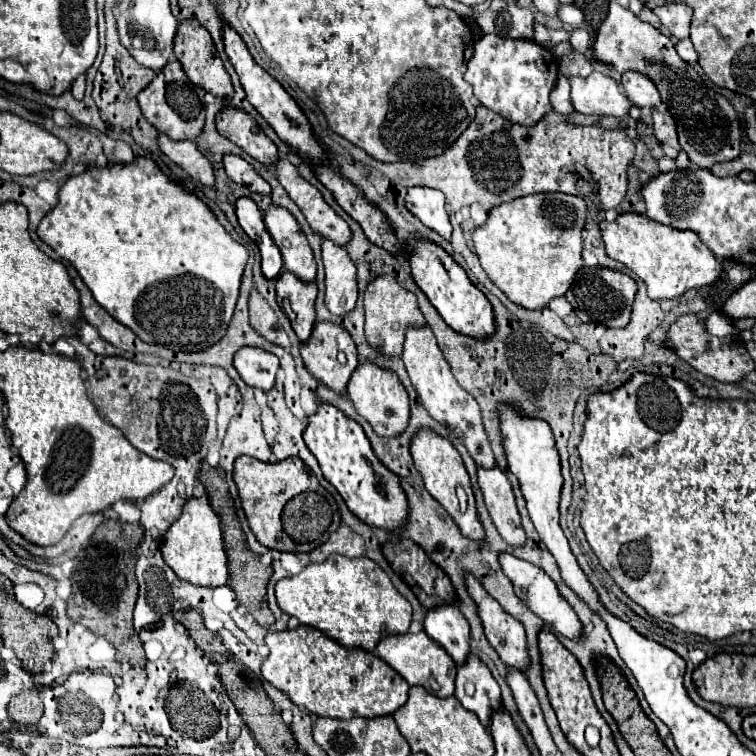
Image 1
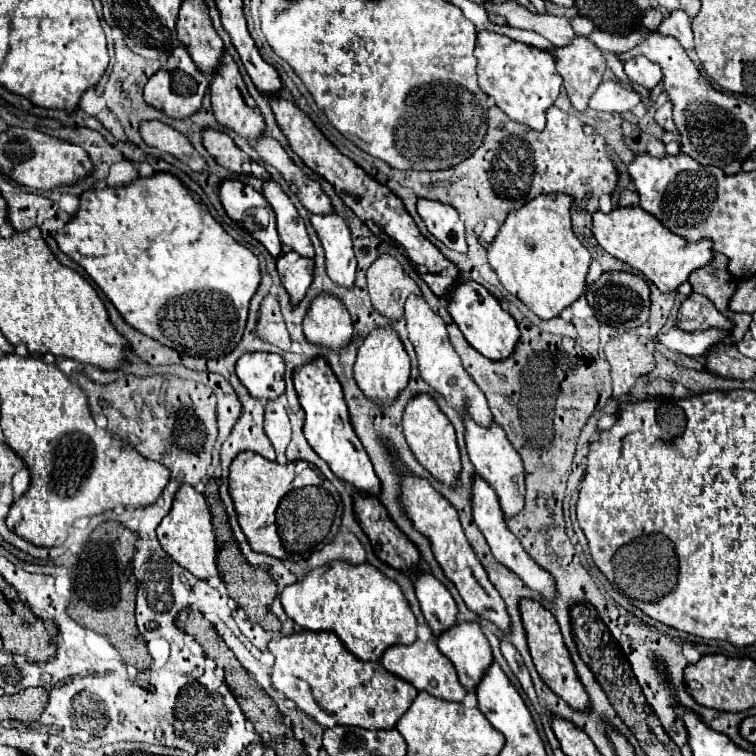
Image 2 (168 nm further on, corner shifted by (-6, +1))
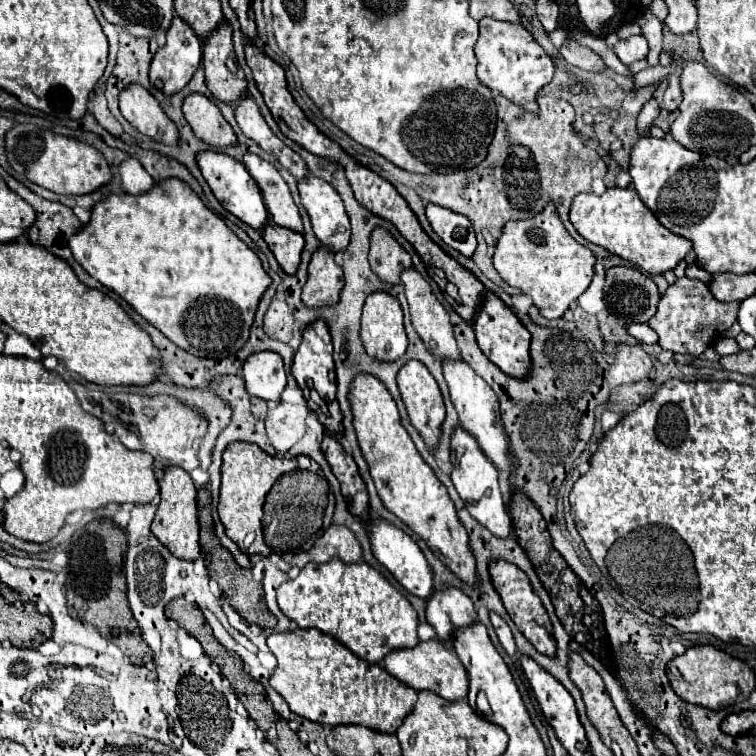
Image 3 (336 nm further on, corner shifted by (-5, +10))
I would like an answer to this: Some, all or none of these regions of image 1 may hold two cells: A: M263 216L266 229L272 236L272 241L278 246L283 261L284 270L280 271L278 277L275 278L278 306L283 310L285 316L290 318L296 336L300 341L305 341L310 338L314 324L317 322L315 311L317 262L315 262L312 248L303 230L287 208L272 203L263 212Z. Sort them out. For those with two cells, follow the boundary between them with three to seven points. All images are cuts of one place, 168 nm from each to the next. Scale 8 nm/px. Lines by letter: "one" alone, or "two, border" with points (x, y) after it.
A: two, border (284, 270), (288, 269), (304, 281), (314, 281)

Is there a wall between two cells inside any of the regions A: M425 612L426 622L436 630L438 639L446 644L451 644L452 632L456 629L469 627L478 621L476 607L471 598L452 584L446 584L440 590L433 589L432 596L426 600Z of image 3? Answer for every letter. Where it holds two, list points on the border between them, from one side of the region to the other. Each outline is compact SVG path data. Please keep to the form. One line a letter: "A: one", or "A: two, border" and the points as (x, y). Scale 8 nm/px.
A: one

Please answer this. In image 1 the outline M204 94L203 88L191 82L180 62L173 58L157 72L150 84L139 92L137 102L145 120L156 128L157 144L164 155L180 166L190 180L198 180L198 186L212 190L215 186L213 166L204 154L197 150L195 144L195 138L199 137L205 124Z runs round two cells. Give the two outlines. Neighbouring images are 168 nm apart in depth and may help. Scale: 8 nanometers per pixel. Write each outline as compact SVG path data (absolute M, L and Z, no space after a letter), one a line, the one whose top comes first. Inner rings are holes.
M173 58L139 92L137 102L143 117L156 128L157 133L166 134L172 140L195 141L205 124L204 94L203 88L191 82L180 62Z
M157 133L157 144L159 149L172 162L180 166L188 178L198 180L198 186L209 187L212 190L215 186L215 173L212 164L204 157L204 154L197 150L193 140L172 140L166 134Z

